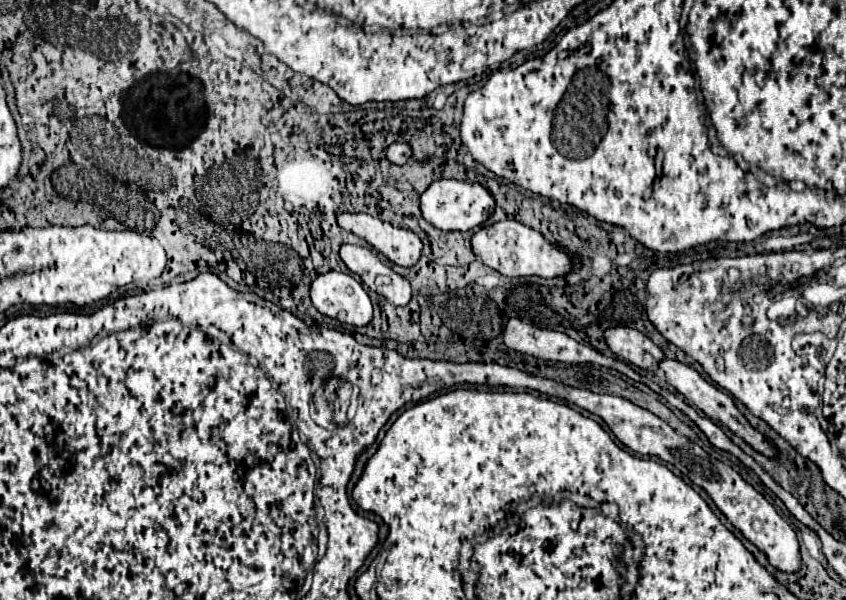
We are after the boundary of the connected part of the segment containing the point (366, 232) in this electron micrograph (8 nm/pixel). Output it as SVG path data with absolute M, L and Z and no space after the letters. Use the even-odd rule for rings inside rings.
M339 212L335 214L335 218L343 230L353 232L359 238L367 240L367 244L371 244L377 252L381 252L385 258L389 258L397 266L411 268L421 258L423 242L411 230L395 228L389 222L383 222L369 214Z

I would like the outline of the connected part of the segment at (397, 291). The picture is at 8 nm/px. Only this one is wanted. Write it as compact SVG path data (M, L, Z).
M345 244L339 250L341 260L347 264L347 268L357 274L363 284L369 286L369 290L381 294L395 306L407 306L413 290L409 280L405 280L401 274L393 272L389 266L385 266L379 256L363 246L351 246Z

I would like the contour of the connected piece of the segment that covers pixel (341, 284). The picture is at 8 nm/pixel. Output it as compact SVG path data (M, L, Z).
M335 270L319 274L311 284L311 302L321 314L357 328L373 318L371 298L351 274Z

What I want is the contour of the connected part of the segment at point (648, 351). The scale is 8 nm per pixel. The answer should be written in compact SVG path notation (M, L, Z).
M605 330L605 340L619 360L655 372L665 354L639 330Z

